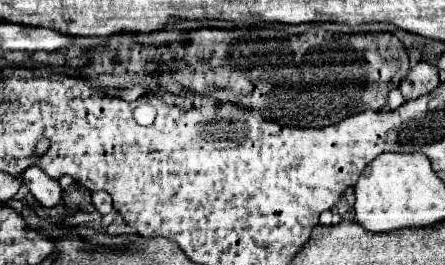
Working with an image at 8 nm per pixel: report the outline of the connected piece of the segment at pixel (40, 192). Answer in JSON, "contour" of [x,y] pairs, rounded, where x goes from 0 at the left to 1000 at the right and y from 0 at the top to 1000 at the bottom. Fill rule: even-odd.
{"contour":[[[67,626],[54,657],[49,657],[54,694],[63,702],[63,717],[72,725],[72,740],[103,785],[121,785],[139,762],[139,717],[135,694],[121,672],[108,672],[108,657],[90,649],[90,634]]]}

